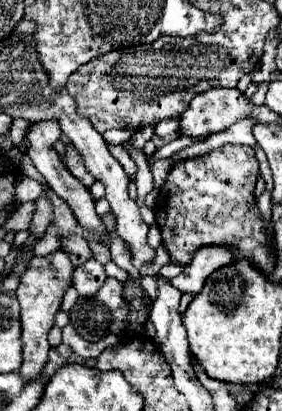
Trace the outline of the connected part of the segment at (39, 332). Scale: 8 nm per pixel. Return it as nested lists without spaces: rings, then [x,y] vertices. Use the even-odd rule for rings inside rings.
[[[58,249],[46,257],[32,257],[26,273],[20,277],[20,285],[16,289],[16,297],[20,303],[20,323],[22,323],[22,365],[16,371],[22,379],[30,379],[34,381],[46,361],[48,361],[48,331],[54,327],[54,315],[60,309],[62,303],[62,295],[66,293],[66,289],[72,285],[72,263],[68,259],[68,255]]]

